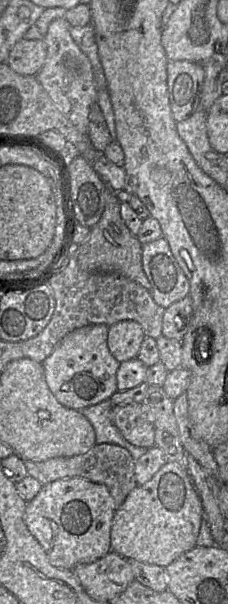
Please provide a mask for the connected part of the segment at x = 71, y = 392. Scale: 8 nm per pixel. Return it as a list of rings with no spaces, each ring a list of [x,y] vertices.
[[[90,324],[68,333],[42,362],[45,379],[56,399],[65,407],[80,410],[110,400],[118,391],[120,363],[108,348],[109,326]]]

